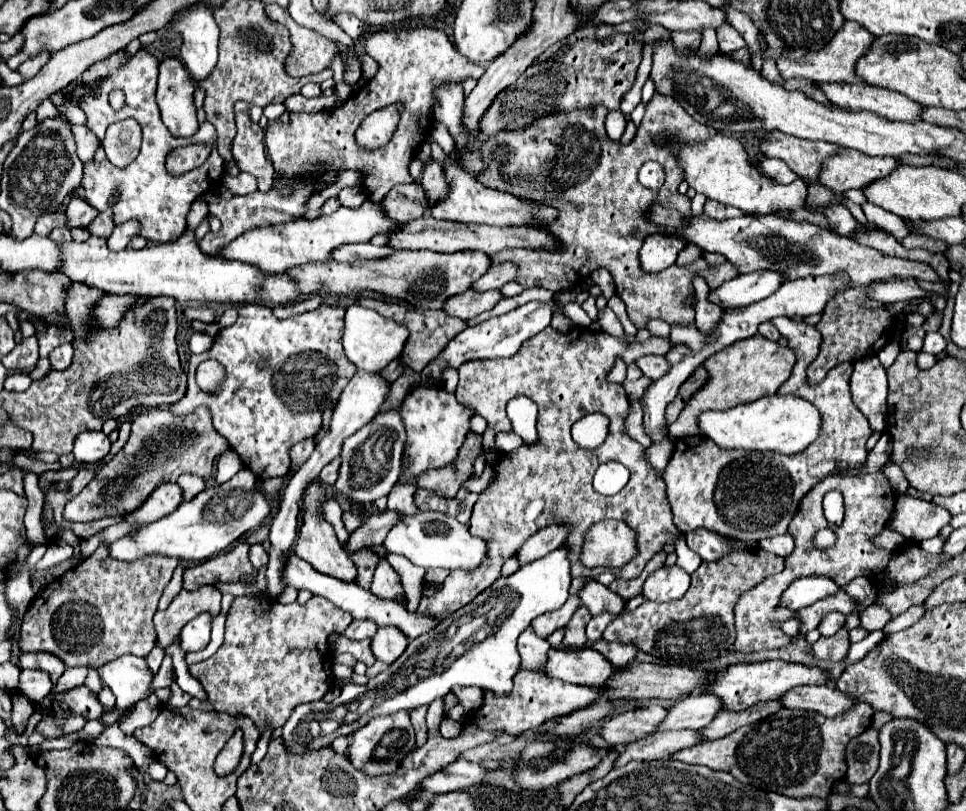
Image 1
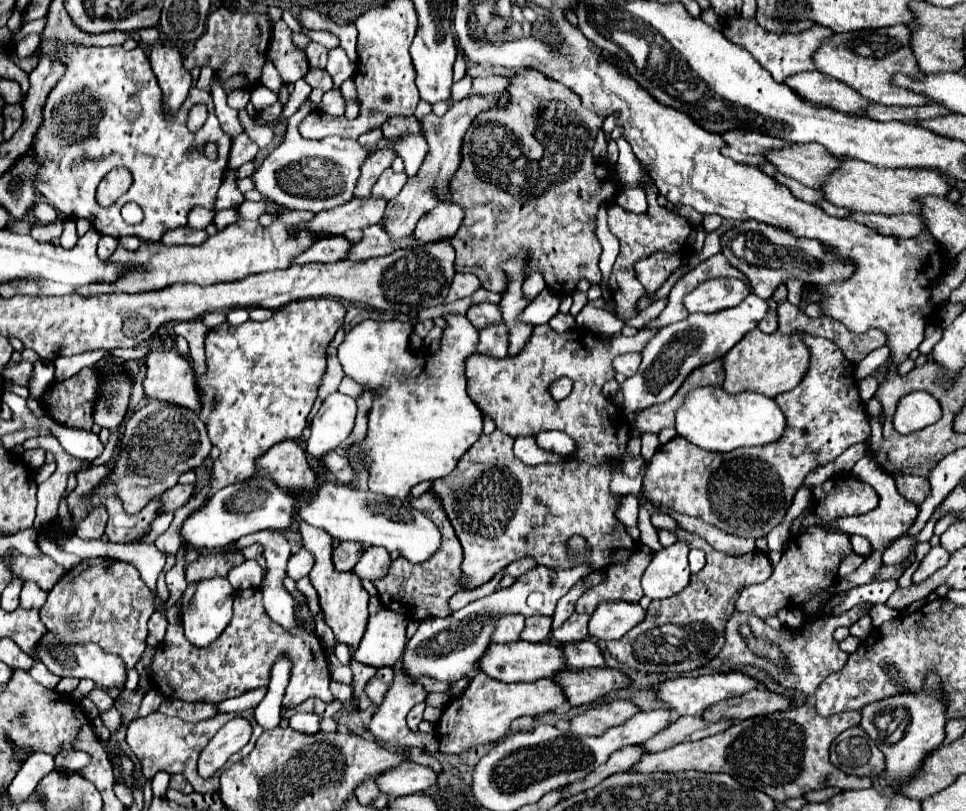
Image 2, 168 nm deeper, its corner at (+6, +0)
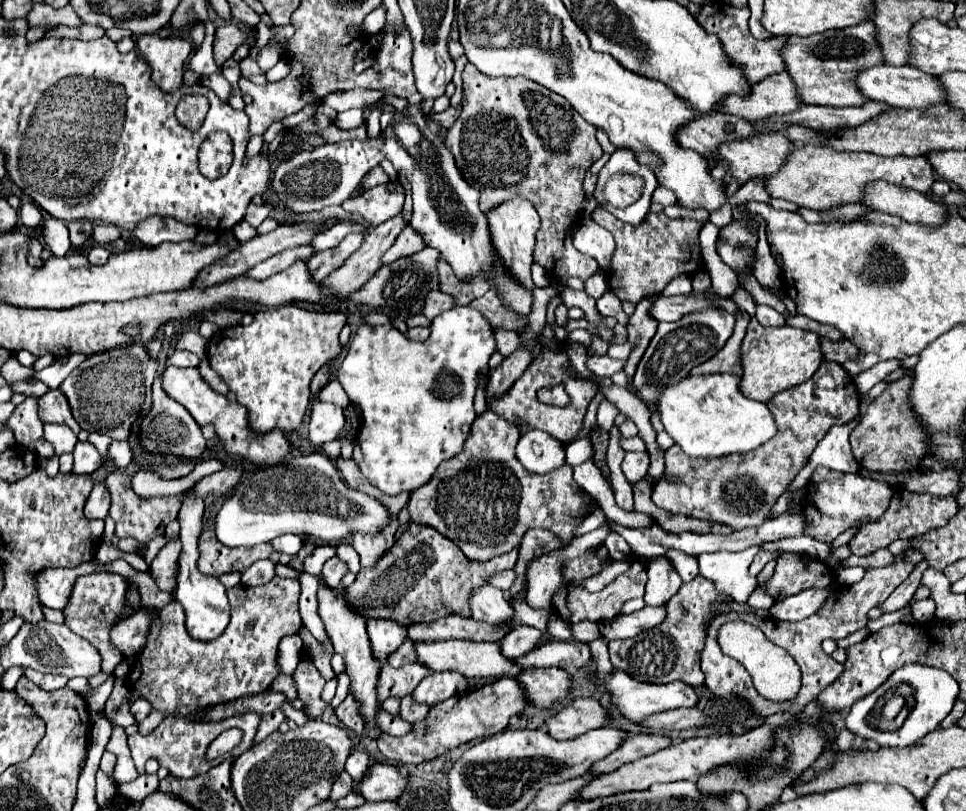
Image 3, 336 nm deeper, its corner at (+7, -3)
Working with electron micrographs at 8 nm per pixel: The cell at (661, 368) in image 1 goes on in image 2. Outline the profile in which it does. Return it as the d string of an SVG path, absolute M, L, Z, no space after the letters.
M621 354L613 358L613 370L625 376L633 376L641 364L641 354Z

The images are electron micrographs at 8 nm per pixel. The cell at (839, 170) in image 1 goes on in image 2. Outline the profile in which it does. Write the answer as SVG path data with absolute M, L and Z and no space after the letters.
M791 144L785 150L773 150L769 152L769 164L809 188L819 188L839 166L837 158L819 144Z

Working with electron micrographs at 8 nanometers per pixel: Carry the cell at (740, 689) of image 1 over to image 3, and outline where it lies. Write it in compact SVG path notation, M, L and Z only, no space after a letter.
M616 669L614 675L606 679L606 691L612 693L612 703L616 703L620 707L624 717L628 717L632 721L642 721L644 717L650 717L650 715L656 715L662 711L670 711L670 709L678 709L678 707L696 707L698 705L698 695L696 695L694 687L690 687L682 681L672 681L666 685L640 683L620 669Z

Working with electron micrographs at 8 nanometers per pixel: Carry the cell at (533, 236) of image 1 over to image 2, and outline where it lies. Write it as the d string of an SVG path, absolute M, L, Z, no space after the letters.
M377 224L377 226L369 226L363 230L361 240L353 244L353 250L349 250L349 254L343 260L369 260L369 258L377 258L377 256L387 256L397 248L405 248L405 246L413 246L413 244L421 244L421 242L415 240L413 236L393 242L389 238L389 234Z

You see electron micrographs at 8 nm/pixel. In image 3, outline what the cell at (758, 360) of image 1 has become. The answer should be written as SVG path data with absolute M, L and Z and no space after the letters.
M756 317L750 319L750 325L742 339L740 353L742 353L740 391L746 397L762 403L768 403L774 395L782 393L784 389L790 389L808 381L822 361L822 351L820 351L816 333L796 329L790 325L762 327Z

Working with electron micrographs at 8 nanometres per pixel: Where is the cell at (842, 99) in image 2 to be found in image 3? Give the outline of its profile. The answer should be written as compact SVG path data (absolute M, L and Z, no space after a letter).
M776 73L760 83L754 83L752 97L728 97L728 105L724 105L720 111L752 123L772 115L788 115L800 107L804 107L804 103L792 77L788 73Z

